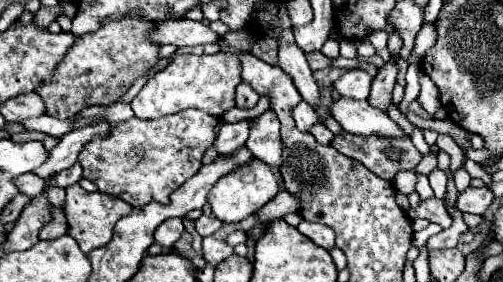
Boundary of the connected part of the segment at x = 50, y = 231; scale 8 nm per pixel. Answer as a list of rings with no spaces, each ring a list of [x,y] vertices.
[[[53,207],[53,219],[49,221],[47,227],[43,227],[41,231],[41,239],[43,241],[49,241],[49,239],[57,239],[59,235],[65,235],[67,233],[67,225],[65,225],[65,215],[61,209]]]

